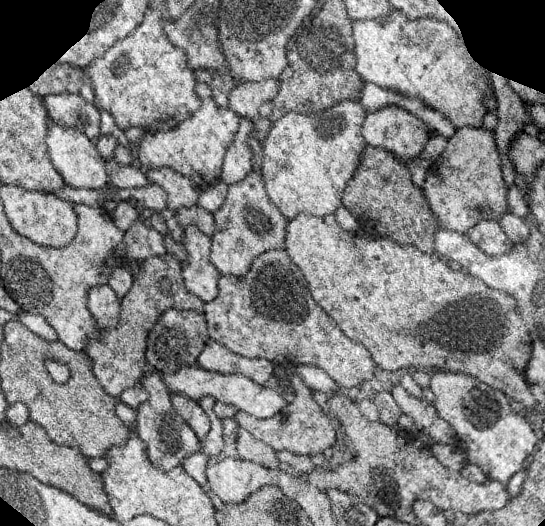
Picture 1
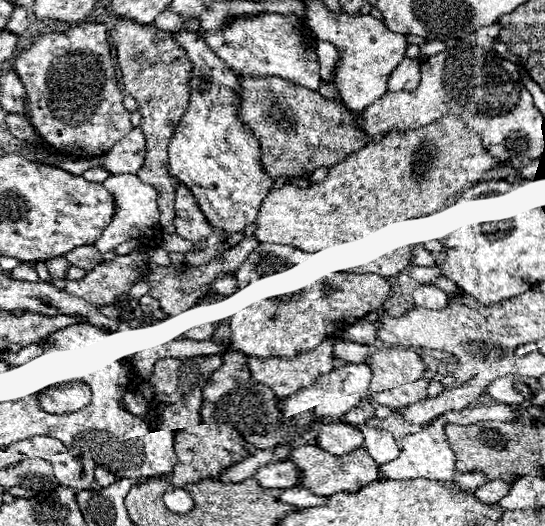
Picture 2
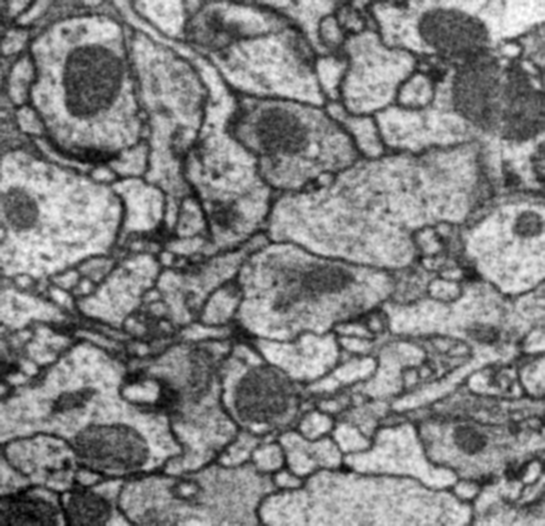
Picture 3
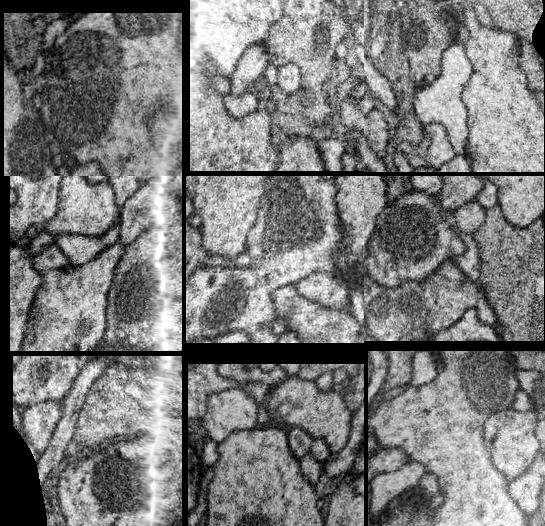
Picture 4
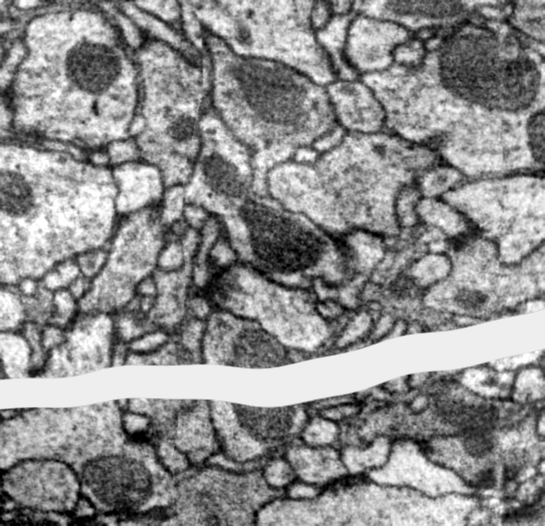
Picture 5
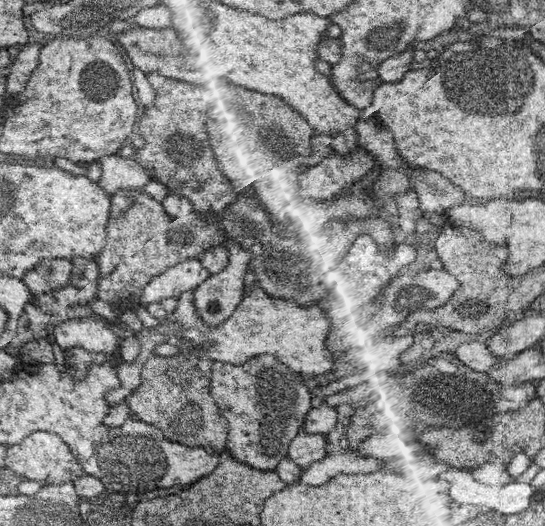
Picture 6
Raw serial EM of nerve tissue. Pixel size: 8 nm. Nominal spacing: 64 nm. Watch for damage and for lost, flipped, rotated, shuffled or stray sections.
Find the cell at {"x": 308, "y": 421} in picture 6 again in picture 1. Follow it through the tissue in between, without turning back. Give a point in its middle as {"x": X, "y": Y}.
{"x": 187, "y": 409}

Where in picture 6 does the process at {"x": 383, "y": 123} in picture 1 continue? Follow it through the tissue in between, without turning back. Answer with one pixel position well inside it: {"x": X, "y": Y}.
{"x": 275, "y": 58}

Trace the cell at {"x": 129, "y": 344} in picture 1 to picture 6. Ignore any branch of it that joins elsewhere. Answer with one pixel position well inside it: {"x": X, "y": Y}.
{"x": 176, "y": 397}

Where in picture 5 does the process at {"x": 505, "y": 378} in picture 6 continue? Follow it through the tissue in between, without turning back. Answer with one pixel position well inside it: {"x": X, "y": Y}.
{"x": 532, "y": 387}

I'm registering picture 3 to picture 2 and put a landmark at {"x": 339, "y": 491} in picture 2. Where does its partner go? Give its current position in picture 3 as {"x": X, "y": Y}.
{"x": 309, "y": 475}

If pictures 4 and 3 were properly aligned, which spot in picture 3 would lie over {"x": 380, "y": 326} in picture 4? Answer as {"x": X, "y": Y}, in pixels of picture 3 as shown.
{"x": 177, "y": 355}

